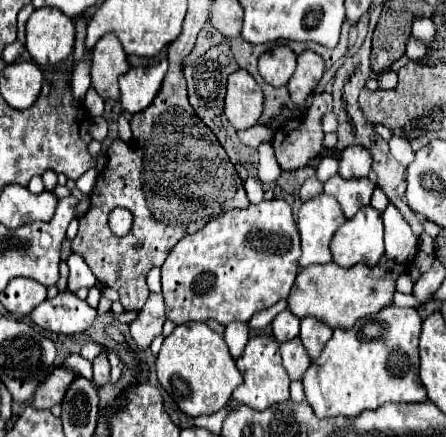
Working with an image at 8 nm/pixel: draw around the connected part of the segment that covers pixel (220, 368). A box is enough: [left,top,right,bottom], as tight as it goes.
[155,322,241,418]

